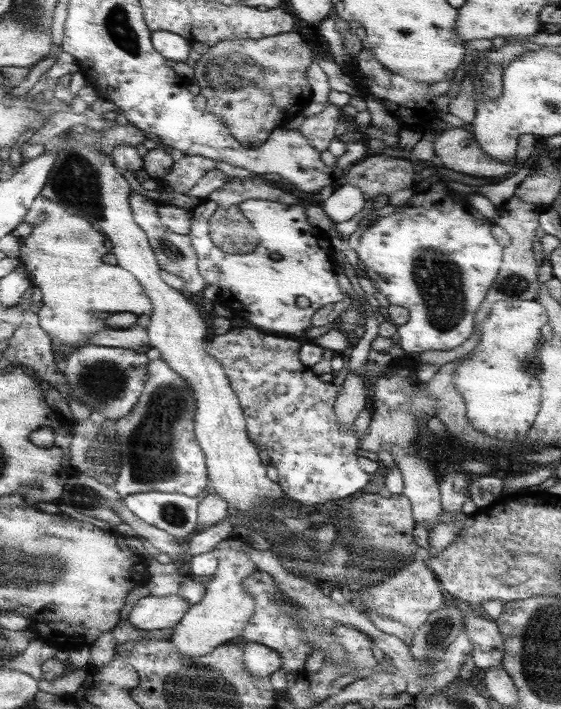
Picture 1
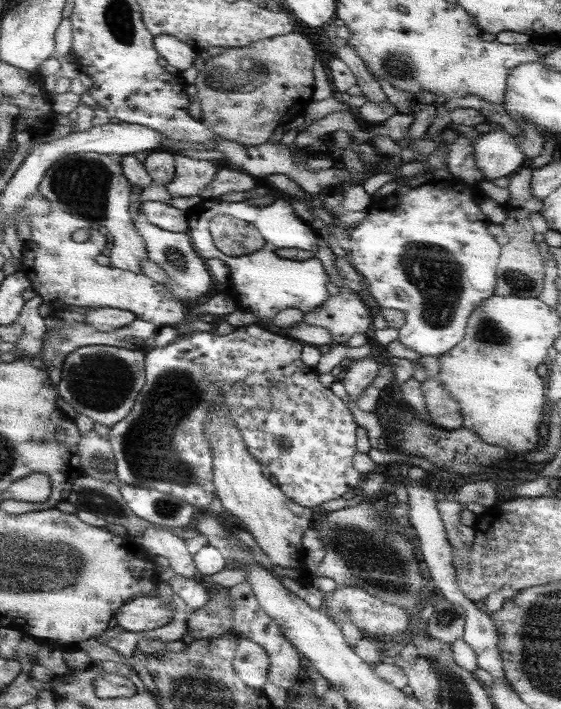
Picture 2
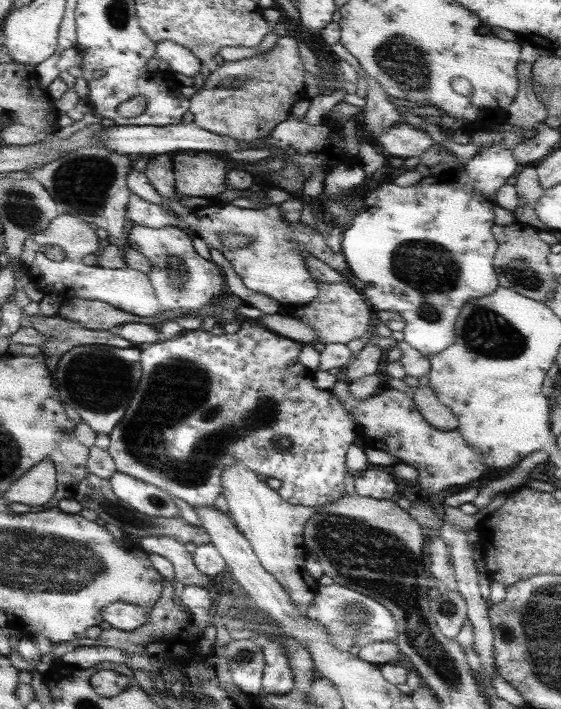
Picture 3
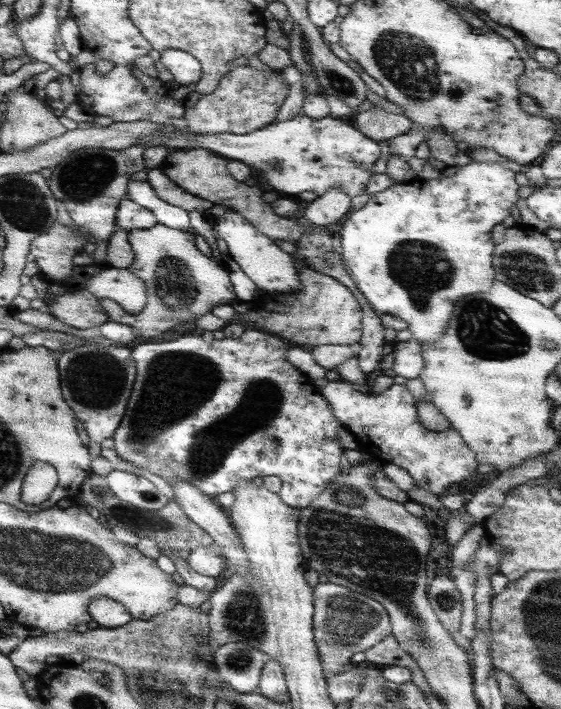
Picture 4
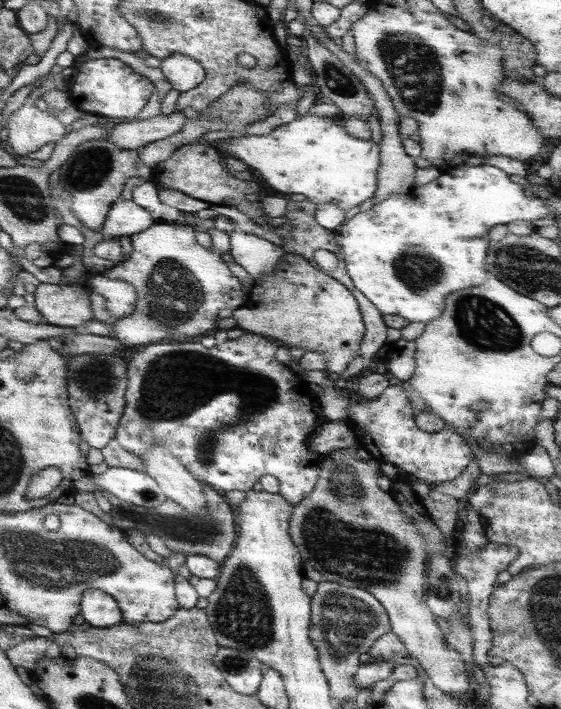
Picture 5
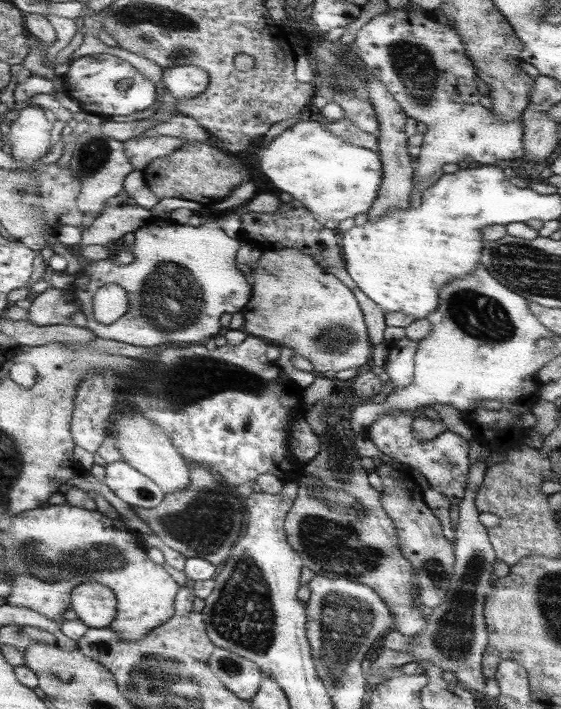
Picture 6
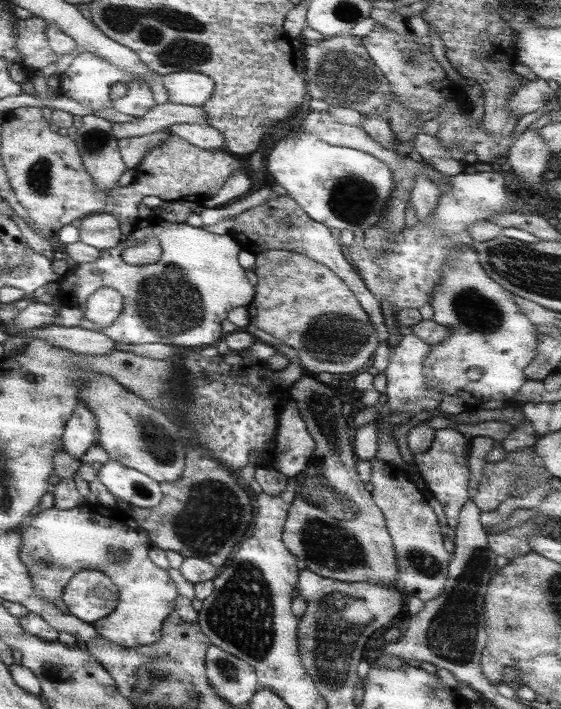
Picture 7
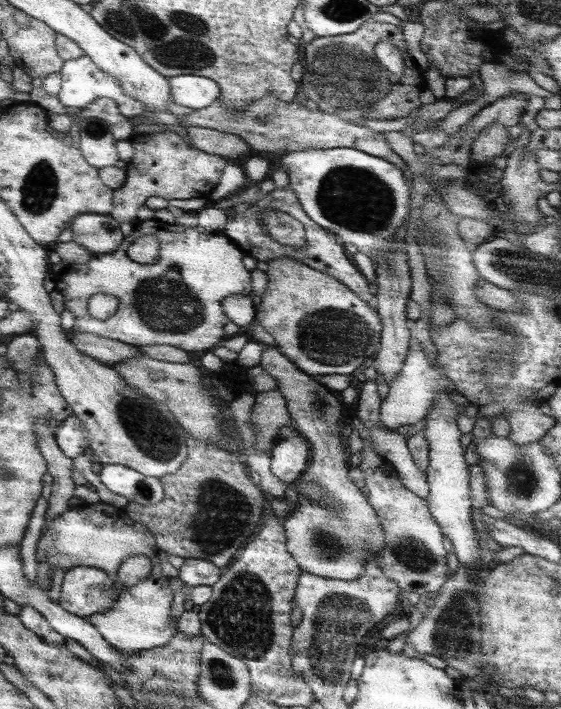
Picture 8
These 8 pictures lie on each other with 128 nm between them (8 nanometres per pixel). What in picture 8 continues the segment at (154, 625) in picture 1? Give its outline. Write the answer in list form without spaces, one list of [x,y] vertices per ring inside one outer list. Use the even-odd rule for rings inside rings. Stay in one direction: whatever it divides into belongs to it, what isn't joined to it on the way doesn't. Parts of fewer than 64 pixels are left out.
[[[73,566],[64,572],[60,585],[59,598],[56,603],[69,612],[80,617],[89,617],[96,612],[109,610],[115,602],[119,591],[112,580],[101,569],[88,566]]]

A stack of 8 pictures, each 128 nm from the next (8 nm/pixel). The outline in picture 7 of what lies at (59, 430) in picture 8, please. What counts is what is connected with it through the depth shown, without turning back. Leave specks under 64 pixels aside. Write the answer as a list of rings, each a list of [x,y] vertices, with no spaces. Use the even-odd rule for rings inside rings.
[[[78,402],[71,416],[63,425],[62,450],[78,459],[96,444],[95,421],[82,402]]]

